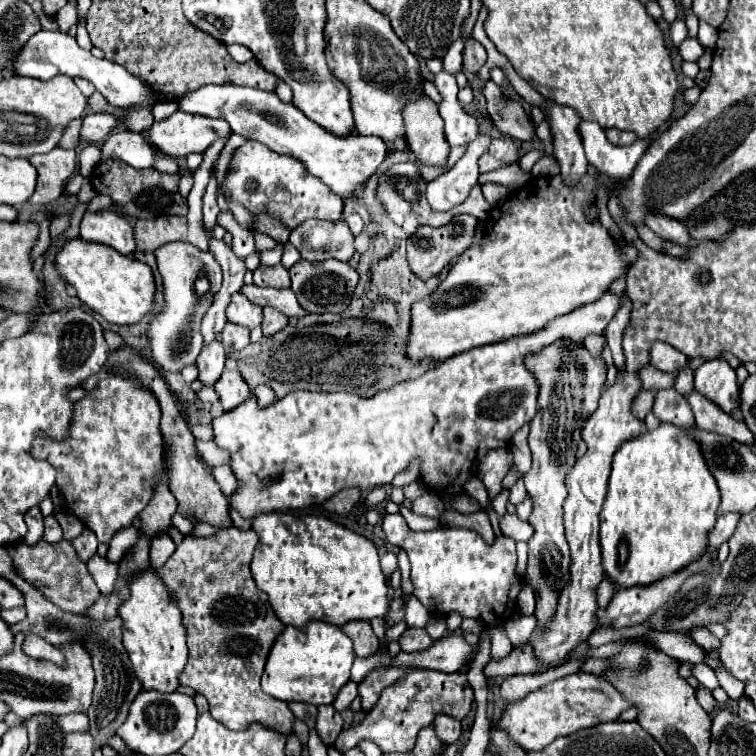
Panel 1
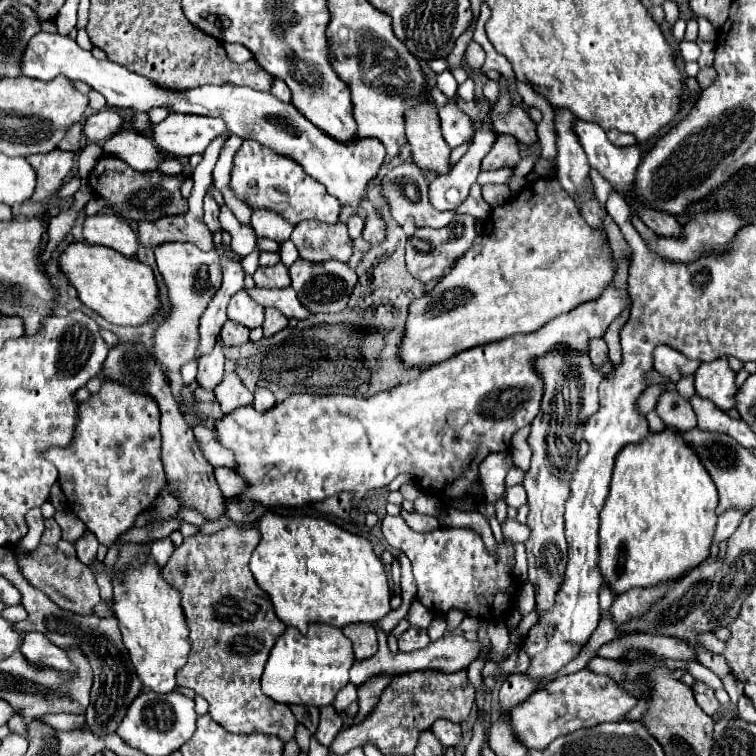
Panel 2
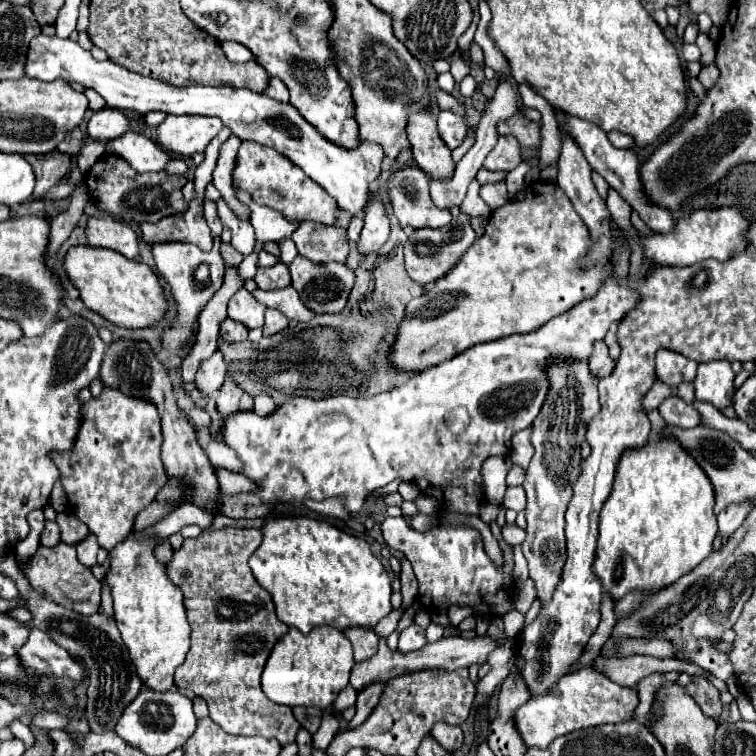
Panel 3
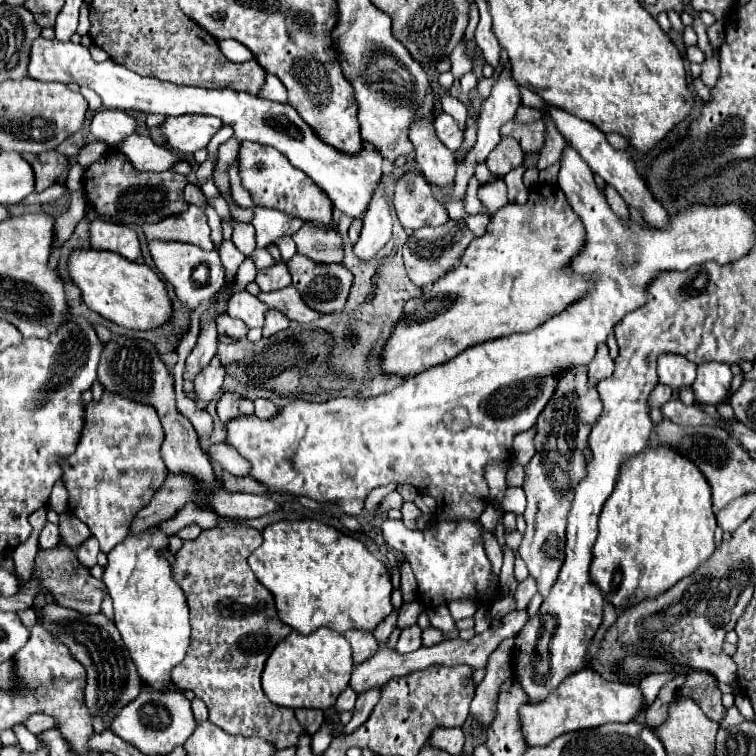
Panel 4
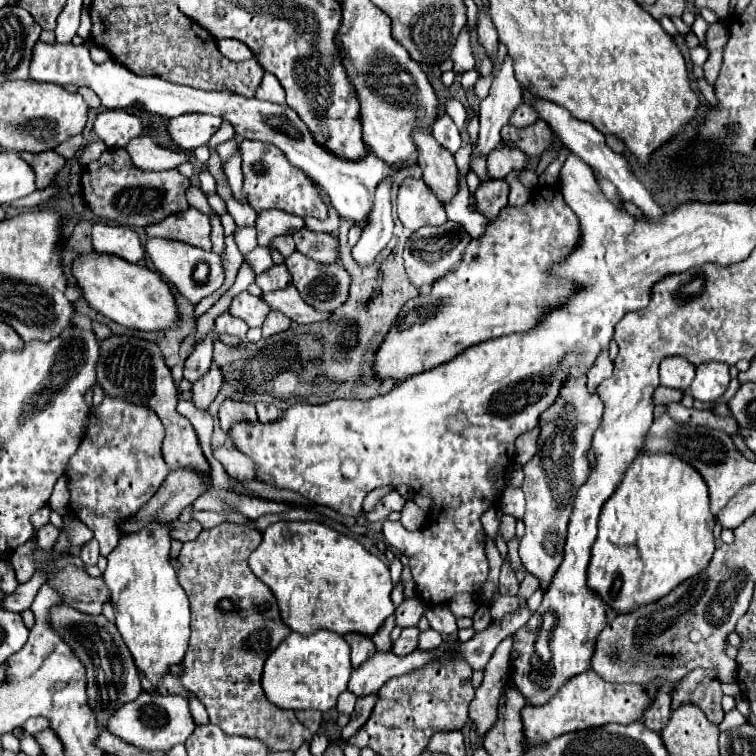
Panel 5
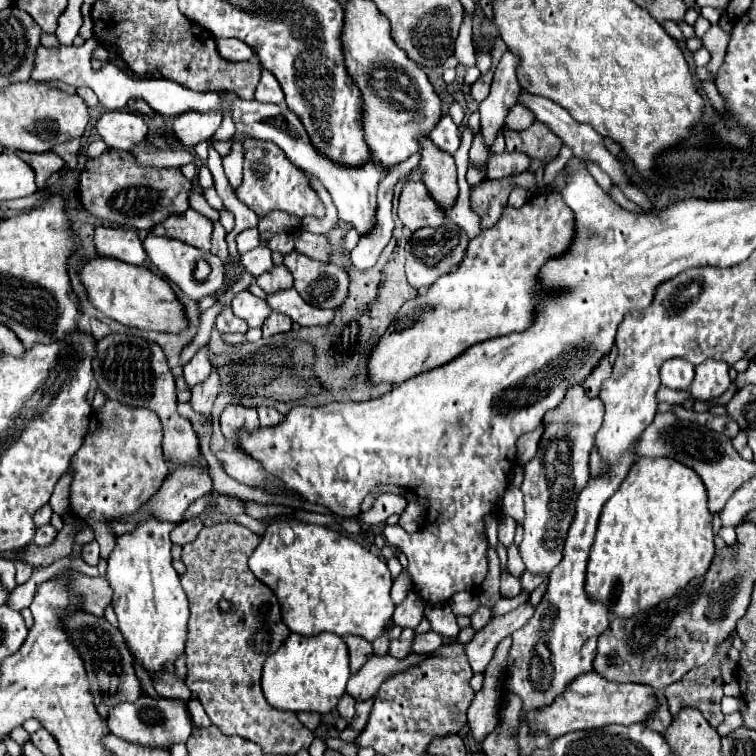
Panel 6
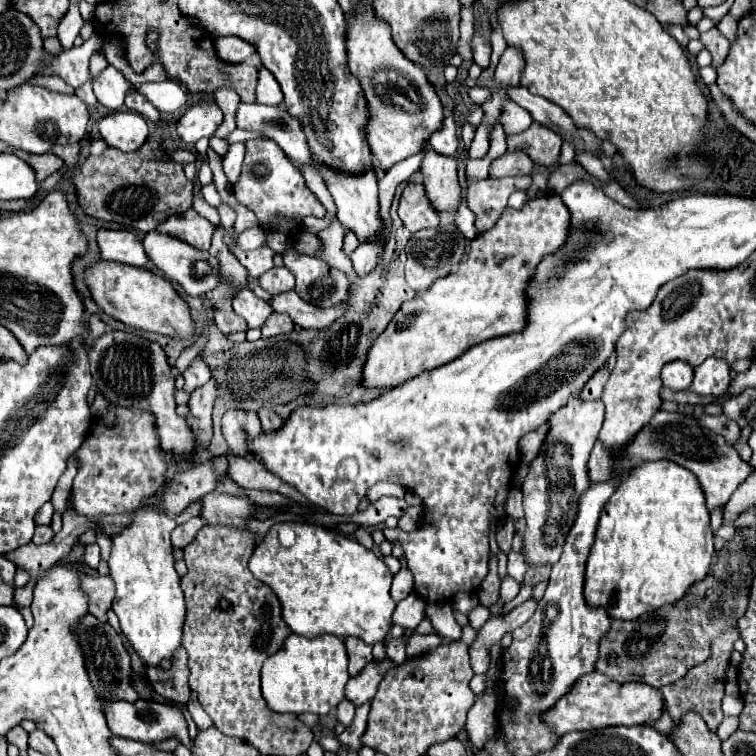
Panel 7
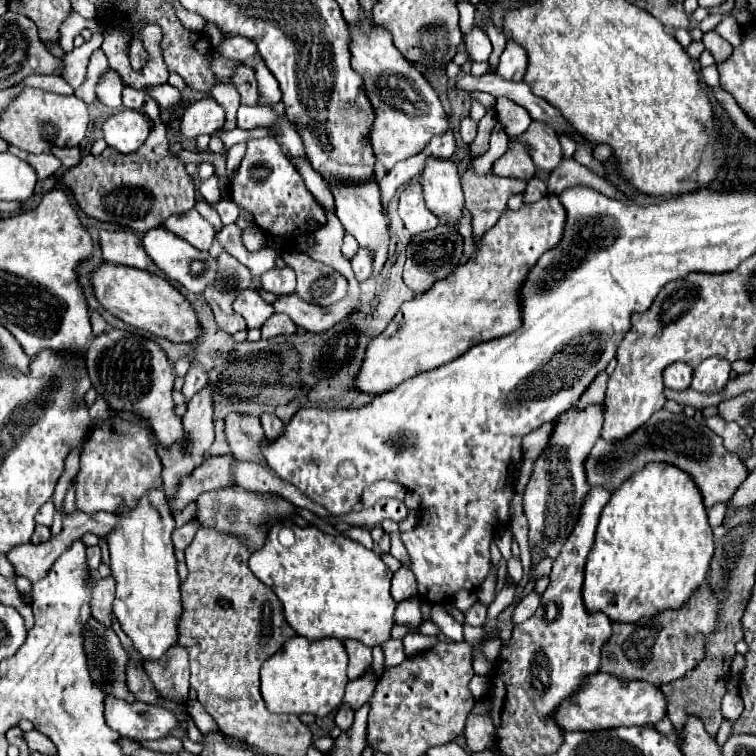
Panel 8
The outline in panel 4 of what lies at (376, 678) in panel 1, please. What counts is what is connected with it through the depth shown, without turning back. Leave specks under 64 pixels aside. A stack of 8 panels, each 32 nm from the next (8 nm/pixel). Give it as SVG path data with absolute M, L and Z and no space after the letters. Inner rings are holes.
M370 690L370 692L360 694L358 700L356 700L356 708L354 708L352 720L344 726L342 734L352 734L358 726L362 726L362 724L368 720L372 708L376 706L376 700L378 700L378 698L380 698L380 690Z

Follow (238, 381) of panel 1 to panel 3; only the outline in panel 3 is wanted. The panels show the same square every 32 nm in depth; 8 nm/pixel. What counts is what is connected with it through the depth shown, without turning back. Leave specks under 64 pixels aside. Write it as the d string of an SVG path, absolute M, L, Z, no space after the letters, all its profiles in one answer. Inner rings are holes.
M224 382L224 386L216 394L216 406L218 406L222 420L226 420L228 416L232 416L232 412L252 410L254 400L244 390L240 390L236 384Z

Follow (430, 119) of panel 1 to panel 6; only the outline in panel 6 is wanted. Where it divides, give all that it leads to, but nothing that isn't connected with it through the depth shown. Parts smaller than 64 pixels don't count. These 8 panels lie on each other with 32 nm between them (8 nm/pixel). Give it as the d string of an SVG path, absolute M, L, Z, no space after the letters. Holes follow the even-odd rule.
M422 138L422 182L428 188L428 194L440 204L442 210L452 208L458 198L458 182L456 182L456 164L454 158L442 150L438 150L430 138Z

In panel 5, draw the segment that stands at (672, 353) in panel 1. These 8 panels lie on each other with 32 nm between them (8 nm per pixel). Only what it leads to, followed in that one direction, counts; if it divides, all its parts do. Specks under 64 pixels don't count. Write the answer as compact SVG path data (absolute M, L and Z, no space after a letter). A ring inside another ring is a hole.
M672 356L660 364L660 384L686 392L692 380L694 380L694 366L688 360Z

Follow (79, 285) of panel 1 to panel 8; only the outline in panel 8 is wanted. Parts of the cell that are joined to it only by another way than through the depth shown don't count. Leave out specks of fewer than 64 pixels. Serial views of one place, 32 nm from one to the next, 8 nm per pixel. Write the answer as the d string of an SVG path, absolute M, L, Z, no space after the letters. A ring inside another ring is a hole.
M106 262L92 276L92 286L100 304L130 326L142 328L170 342L194 342L202 334L202 326L192 304L158 274Z

